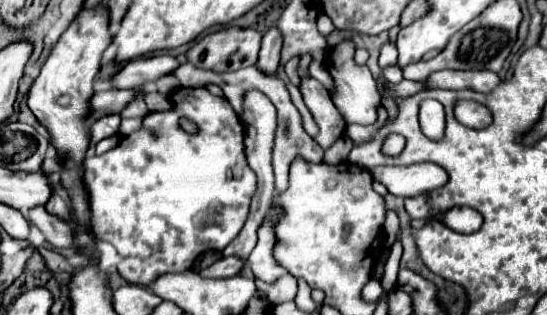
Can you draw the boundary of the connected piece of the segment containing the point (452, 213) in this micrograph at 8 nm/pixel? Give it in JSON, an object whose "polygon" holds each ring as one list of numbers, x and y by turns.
{"polygon":[[454,207,442,215,442,221,458,233,474,233,482,225,482,215,470,207]]}

